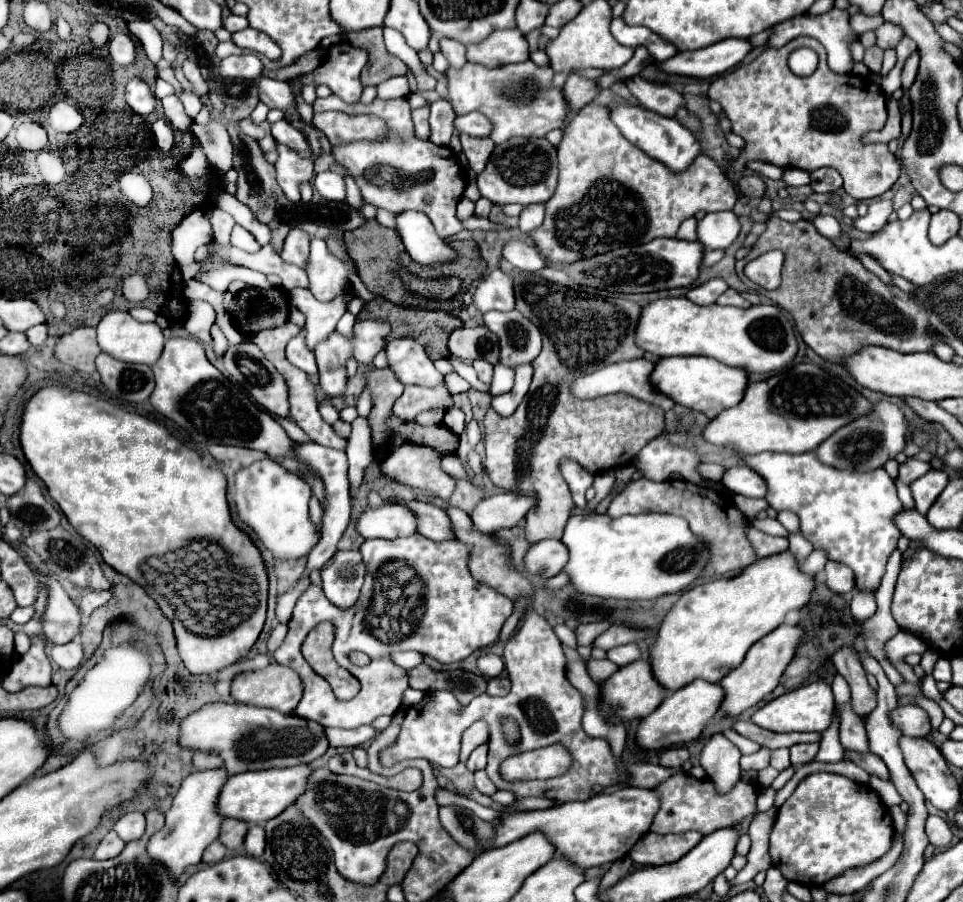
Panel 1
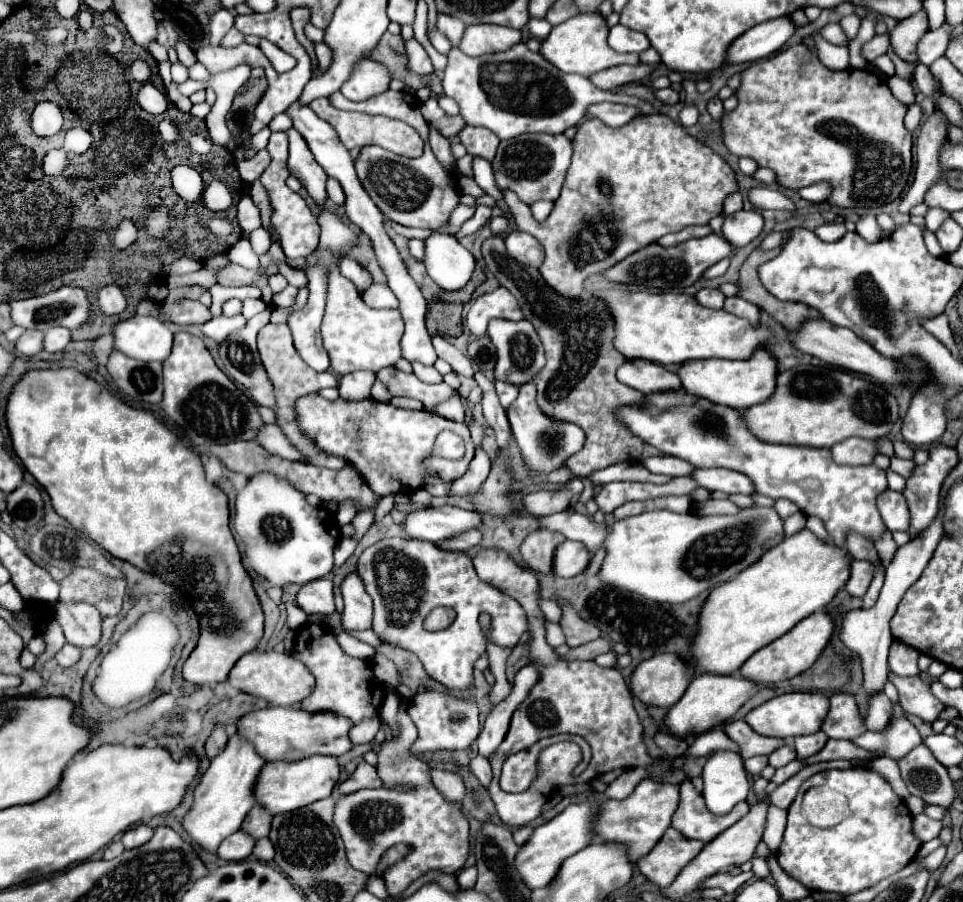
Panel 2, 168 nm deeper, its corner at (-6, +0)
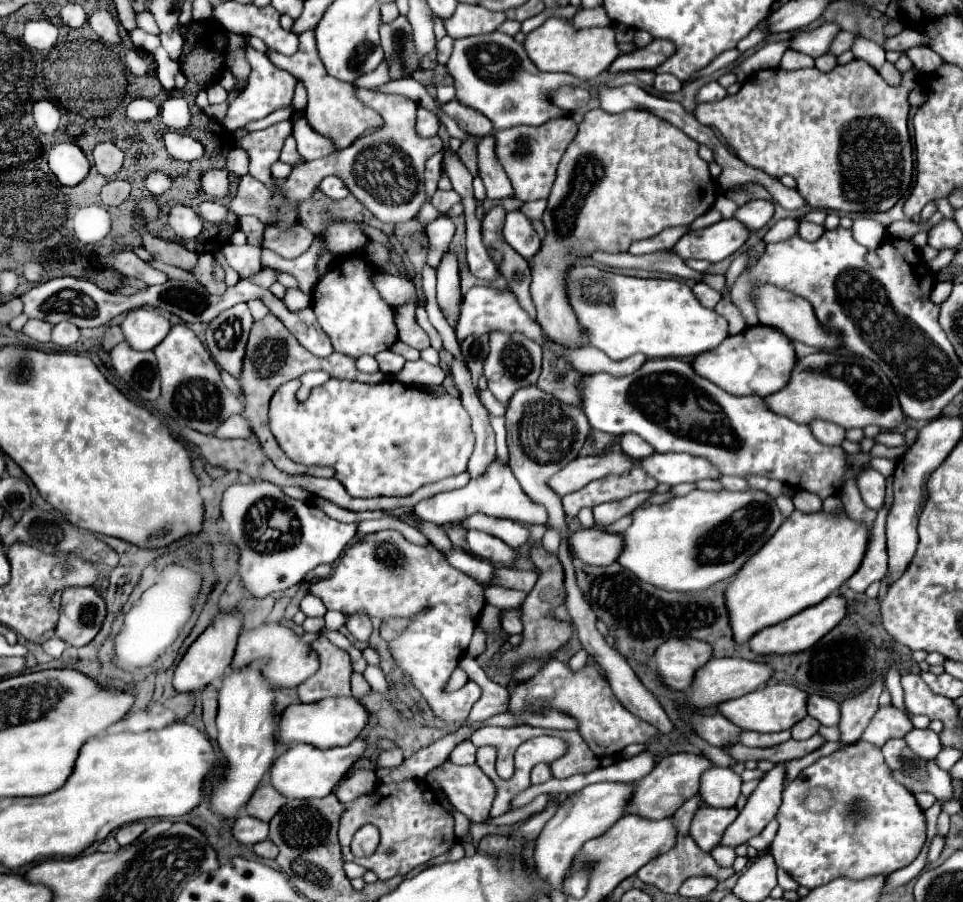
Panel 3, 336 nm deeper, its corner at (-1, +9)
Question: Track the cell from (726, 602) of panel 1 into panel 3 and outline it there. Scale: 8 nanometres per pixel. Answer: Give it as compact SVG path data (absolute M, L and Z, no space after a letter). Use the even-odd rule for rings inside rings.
M794 511L780 529L754 553L726 587L726 611L736 645L754 633L782 623L798 611L820 603L834 593L860 565L868 543L868 529L846 515L832 517L824 511L804 515Z

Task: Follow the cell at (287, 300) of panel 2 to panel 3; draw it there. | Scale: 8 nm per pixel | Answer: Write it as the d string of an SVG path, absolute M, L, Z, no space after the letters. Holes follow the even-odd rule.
M286 289L286 295L284 295L282 301L286 303L286 307L290 311L300 311L300 309L304 309L304 307L308 307L312 303L312 297L302 293L300 289Z

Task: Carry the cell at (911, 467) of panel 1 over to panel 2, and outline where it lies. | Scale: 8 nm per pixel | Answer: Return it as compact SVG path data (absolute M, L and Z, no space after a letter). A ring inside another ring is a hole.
M897 456L891 458L891 470L897 472L897 474L901 474L903 478L905 478L907 474L911 474L913 468L915 468L913 460L903 460L903 458L897 458Z

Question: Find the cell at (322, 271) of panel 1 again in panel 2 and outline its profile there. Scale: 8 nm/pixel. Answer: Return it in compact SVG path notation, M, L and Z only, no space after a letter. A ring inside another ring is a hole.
M331 266L329 274L329 292L327 308L323 316L323 346L331 358L331 370L339 376L371 370L379 372L385 366L393 366L401 354L401 336L403 336L403 318L399 310L373 310L363 300L359 290L351 280L341 276L339 266Z

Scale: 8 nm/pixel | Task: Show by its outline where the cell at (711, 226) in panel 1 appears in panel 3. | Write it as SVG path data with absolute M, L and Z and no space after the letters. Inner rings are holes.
M754 199L754 201L748 201L746 205L738 207L734 213L734 219L738 219L750 231L758 231L772 219L772 215L774 215L774 205L770 201Z

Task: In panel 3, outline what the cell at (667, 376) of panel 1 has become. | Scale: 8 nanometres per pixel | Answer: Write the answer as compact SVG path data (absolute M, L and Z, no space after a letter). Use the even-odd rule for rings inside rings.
M766 325L750 327L750 341L748 331L732 335L724 339L716 349L706 351L694 357L692 361L694 371L700 377L714 381L716 385L720 385L720 389L726 389L730 395L758 395L758 397L766 397L782 389L790 379L794 363L796 355L790 339L778 333L778 329L770 329Z

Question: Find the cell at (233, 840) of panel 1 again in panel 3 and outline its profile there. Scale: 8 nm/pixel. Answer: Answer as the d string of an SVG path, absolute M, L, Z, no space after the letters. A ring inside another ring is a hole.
M260 785L252 799L246 805L246 813L252 817L258 817L260 821L270 821L278 809L286 803L286 797L282 797L274 787L270 785Z

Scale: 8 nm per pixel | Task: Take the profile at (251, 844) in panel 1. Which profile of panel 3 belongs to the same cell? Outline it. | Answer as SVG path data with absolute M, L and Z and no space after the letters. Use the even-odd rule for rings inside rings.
M260 841L254 845L254 851L258 857L264 857L264 859L276 859L278 855L278 847L272 843L272 841Z

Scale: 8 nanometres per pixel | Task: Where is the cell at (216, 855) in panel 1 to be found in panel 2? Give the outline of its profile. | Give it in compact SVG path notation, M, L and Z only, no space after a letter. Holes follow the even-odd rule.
M237 830L235 834L231 834L227 840L221 842L217 854L225 860L245 860L247 856L251 856L253 846L255 846L255 838L249 836L243 830Z

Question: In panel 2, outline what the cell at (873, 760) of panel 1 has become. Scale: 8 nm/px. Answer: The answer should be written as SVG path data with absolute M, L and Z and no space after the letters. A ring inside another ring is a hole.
M827 740L827 744L823 746L823 750L819 750L817 754L809 756L803 760L803 764L815 764L815 762L823 762L823 760L867 760L867 750L853 746L849 740Z

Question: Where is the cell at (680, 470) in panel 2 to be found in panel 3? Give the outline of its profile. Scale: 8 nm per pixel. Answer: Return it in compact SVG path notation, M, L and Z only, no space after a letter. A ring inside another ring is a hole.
M632 433L622 435L620 445L622 445L622 451L626 455L636 457L636 459L644 459L644 457L650 457L654 453L654 447L650 443L646 443L644 439L640 439L638 435L632 435Z

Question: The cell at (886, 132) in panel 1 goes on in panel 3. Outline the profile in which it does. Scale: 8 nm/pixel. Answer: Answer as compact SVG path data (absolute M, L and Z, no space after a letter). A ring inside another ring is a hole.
M888 61L882 65L882 69L880 69L878 73L880 73L880 75L884 77L884 81L890 83L890 85L898 85L898 83L900 83L900 71L898 71L892 63L888 63Z

